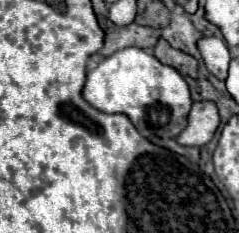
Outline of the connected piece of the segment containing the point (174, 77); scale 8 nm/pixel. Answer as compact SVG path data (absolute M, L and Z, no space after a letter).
M127 47L105 57L95 71L87 73L83 99L103 113L123 113L145 137L177 137L187 125L191 95L185 79L177 69L163 65L159 59L139 47Z

